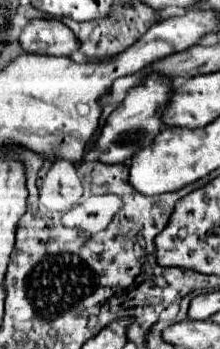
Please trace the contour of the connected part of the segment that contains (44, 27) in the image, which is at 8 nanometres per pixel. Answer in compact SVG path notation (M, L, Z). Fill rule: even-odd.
M30 19L22 29L18 43L26 53L42 55L66 55L70 57L78 49L78 39L58 19Z

